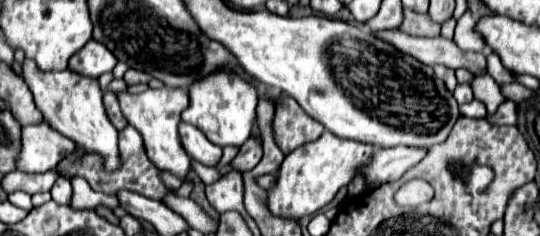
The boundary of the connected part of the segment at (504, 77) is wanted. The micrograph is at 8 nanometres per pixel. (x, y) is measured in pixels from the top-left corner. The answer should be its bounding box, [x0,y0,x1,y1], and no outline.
[484,50,514,84]

